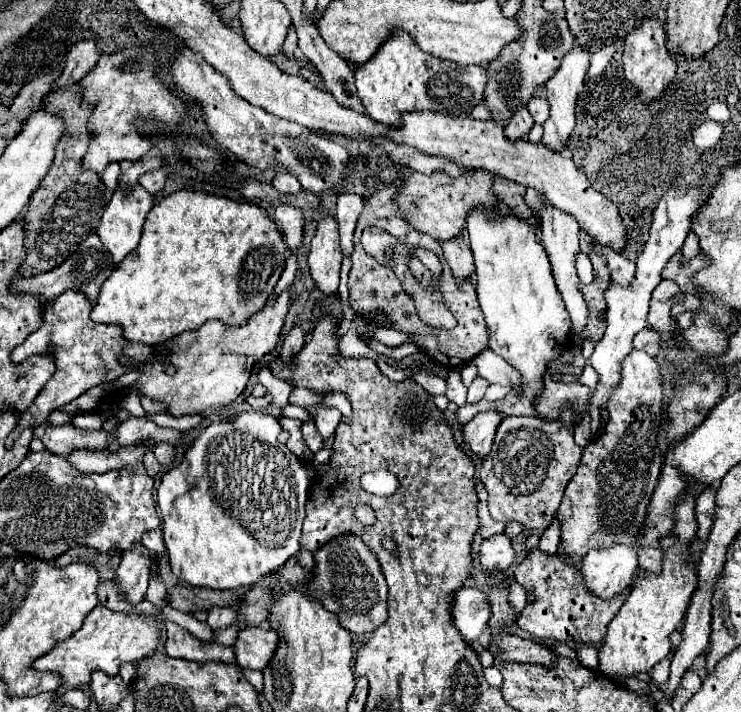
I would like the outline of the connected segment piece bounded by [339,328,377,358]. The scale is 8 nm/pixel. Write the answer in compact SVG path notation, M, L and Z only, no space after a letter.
M349 328L343 334L343 338L339 342L339 352L343 356L355 356L355 358L365 358L365 356L367 358L377 358L377 354L359 338L359 334L357 334L355 328Z

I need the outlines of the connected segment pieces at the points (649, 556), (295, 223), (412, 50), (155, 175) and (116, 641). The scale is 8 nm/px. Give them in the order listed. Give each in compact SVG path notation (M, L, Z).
M643 548L639 552L639 566L659 574L661 568L663 568L663 552L655 550L655 548Z
M289 204L277 206L275 208L275 222L285 232L289 250L297 252L299 246L303 244L303 226L305 226L301 208L295 208L295 206L289 206Z
M397 30L391 32L391 36L387 36L387 42L381 44L381 48L375 52L371 60L367 60L357 68L355 76L357 76L357 94L365 106L365 114L369 114L373 120L383 124L399 124L401 112L411 112L411 110L433 110L449 116L459 116L459 114L469 116L471 110L483 102L489 70L483 66L461 68L459 64L451 64L449 60L437 60L435 56L423 52L409 36L409 32Z
M159 168L159 170L151 170L151 172L145 172L141 178L139 178L139 184L151 192L151 194L157 194L159 190L163 190L165 182L167 182L167 168Z
M99 604L95 606L95 610L91 610L85 616L83 626L77 632L73 632L67 640L55 644L51 652L35 660L33 668L59 672L63 676L63 686L57 690L57 694L61 696L69 688L75 688L79 684L89 684L91 672L95 670L103 670L109 676L115 676L123 662L139 662L145 656L153 654L159 644L159 636L161 636L161 628L155 618L137 616L137 614L133 616L119 614Z

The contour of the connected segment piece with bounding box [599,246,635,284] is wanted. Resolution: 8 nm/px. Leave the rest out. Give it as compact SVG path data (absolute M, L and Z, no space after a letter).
M599 246L599 254L607 258L607 266L611 270L611 280L617 284L629 284L635 276L635 262L627 260L623 254L611 252L609 248Z

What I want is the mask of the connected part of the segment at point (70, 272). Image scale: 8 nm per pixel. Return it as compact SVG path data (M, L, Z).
M93 234L93 236L89 236L77 248L77 252L73 252L63 264L59 264L51 272L43 272L39 276L31 276L31 278L17 278L15 284L13 284L13 290L15 292L33 292L33 294L39 294L45 302L57 298L65 290L81 290L85 296L89 296L89 300L97 300L99 288L103 286L103 282L107 280L107 276L113 272L113 268L115 268L115 262L111 260L111 254L103 248L99 236Z

